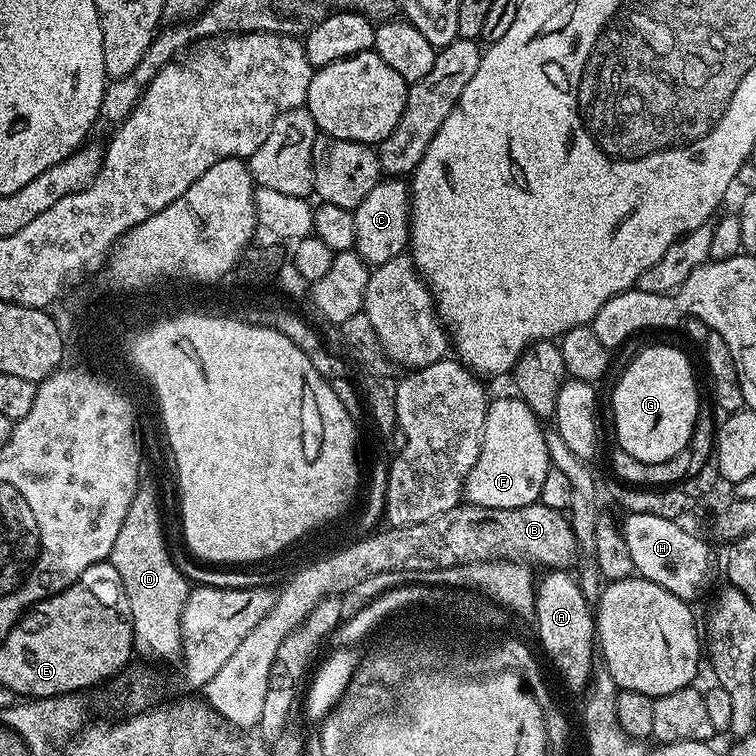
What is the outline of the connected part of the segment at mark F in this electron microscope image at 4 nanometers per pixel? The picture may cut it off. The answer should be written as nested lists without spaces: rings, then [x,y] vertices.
[[[515,394],[500,396],[488,405],[481,452],[465,478],[463,499],[480,507],[522,507],[539,501],[542,482],[550,461],[546,450],[545,429],[526,402]]]

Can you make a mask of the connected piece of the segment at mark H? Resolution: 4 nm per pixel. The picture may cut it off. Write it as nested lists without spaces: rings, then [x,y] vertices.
[[[627,513],[622,520],[622,531],[626,546],[630,549],[630,558],[636,572],[643,580],[670,590],[678,598],[689,602],[704,588],[708,580],[708,571],[712,568],[712,556],[708,548],[692,532],[683,528],[683,523],[670,518],[658,518],[653,514]]]

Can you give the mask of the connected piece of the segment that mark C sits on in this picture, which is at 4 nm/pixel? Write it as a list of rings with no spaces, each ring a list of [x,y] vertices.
[[[382,178],[358,202],[354,210],[354,238],[356,247],[354,251],[362,257],[369,266],[385,264],[390,258],[405,255],[409,247],[408,226],[412,218],[412,197],[410,184],[404,178]]]

